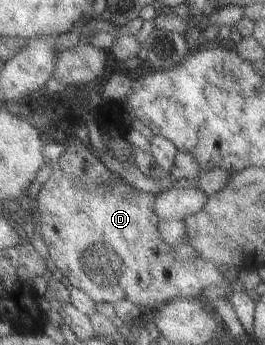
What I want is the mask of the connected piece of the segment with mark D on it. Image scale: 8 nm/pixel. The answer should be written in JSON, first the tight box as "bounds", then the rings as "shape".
{"bounds":[35,137,216,311],"shape":[[[68,137],[67,141],[62,145],[64,145],[62,154],[51,163],[52,169],[50,171],[50,176],[40,185],[38,193],[35,196],[37,212],[40,216],[41,239],[44,242],[44,245],[46,245],[50,259],[54,261],[54,265],[57,267],[57,276],[59,278],[64,277],[70,286],[82,291],[94,303],[109,302],[110,304],[113,304],[116,300],[124,299],[140,306],[142,311],[154,311],[164,302],[183,296],[199,298],[204,285],[210,286],[210,283],[212,283],[214,277],[216,277],[214,266],[207,260],[203,260],[199,257],[197,257],[192,264],[188,261],[177,259],[173,246],[168,245],[168,243],[165,243],[160,239],[157,229],[158,218],[153,213],[156,196],[137,191],[124,180],[115,178],[115,175],[106,169],[106,167],[99,161],[99,159],[96,159],[95,155],[86,146],[81,145],[76,137],[74,137],[74,139]]]}

